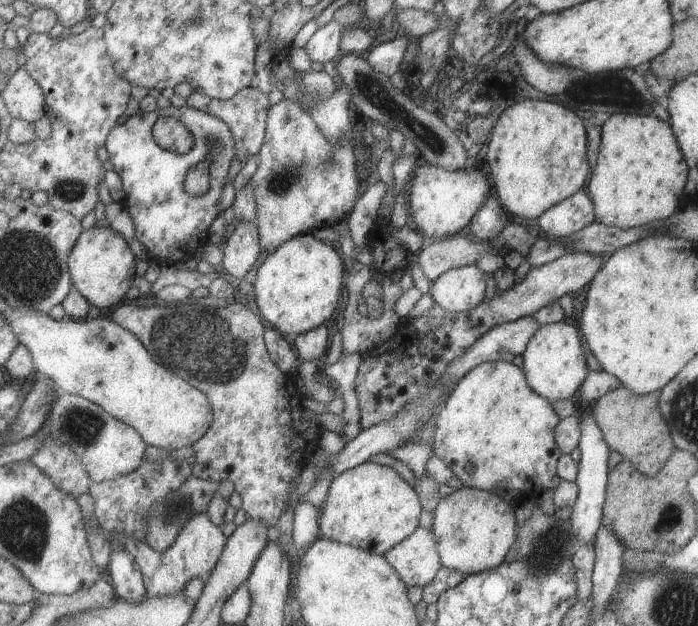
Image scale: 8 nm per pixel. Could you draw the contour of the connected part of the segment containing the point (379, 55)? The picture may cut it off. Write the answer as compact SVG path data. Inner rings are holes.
M399 32L394 39L375 46L365 54L369 66L388 77L402 70L401 62L403 62L405 49L409 42L411 40L408 36Z

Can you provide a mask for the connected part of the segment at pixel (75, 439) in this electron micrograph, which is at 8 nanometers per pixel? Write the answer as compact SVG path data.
M59 392L44 424L49 424L49 429L56 434L57 439L67 443L93 483L128 474L136 470L145 460L147 444L143 442L141 436L129 425L113 418L97 404L81 396Z

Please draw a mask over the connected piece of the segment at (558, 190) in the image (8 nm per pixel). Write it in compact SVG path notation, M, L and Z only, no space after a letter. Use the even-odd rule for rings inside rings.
M521 100L505 108L490 130L485 156L494 183L493 189L502 208L519 218L537 218L553 204L584 188L590 174L586 144L587 134L582 120L575 111L557 102Z

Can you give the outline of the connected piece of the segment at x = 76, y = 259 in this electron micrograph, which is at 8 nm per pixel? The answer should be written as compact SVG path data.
M106 224L93 225L82 230L70 252L67 266L73 288L98 308L113 306L123 300L135 275L137 259L130 252L126 240Z

